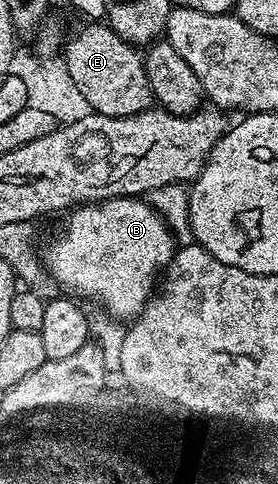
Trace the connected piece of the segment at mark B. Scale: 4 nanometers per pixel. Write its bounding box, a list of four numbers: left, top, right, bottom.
[45,197,177,322]

